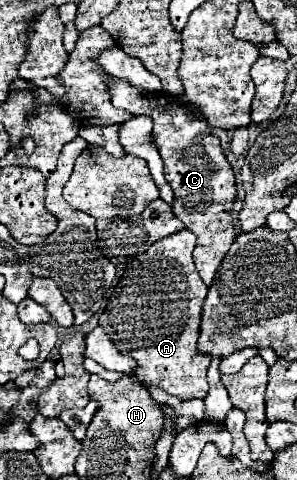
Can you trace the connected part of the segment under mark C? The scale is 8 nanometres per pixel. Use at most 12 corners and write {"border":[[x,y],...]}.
{"border":[[109,79],[117,109],[153,119],[211,285],[235,241],[235,177],[219,139],[175,95]]}

